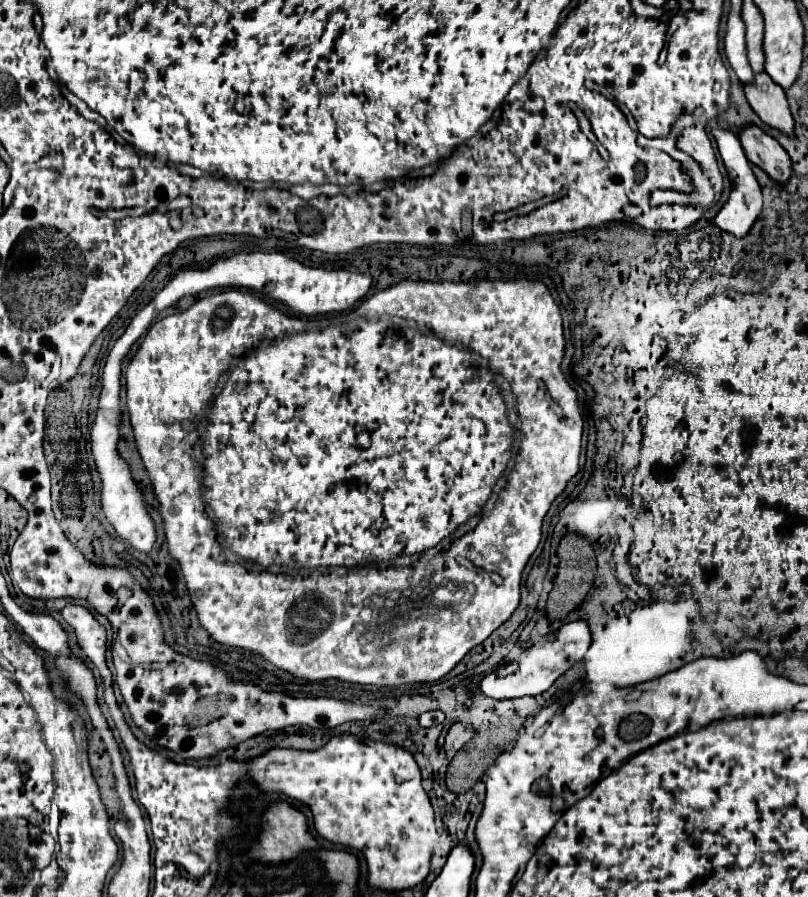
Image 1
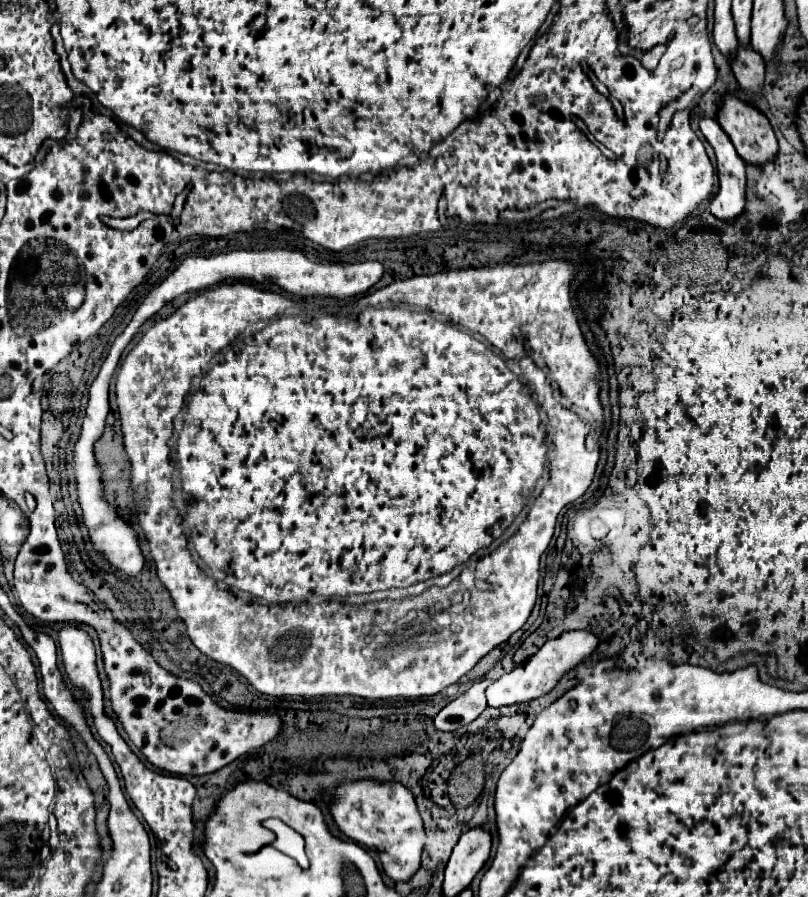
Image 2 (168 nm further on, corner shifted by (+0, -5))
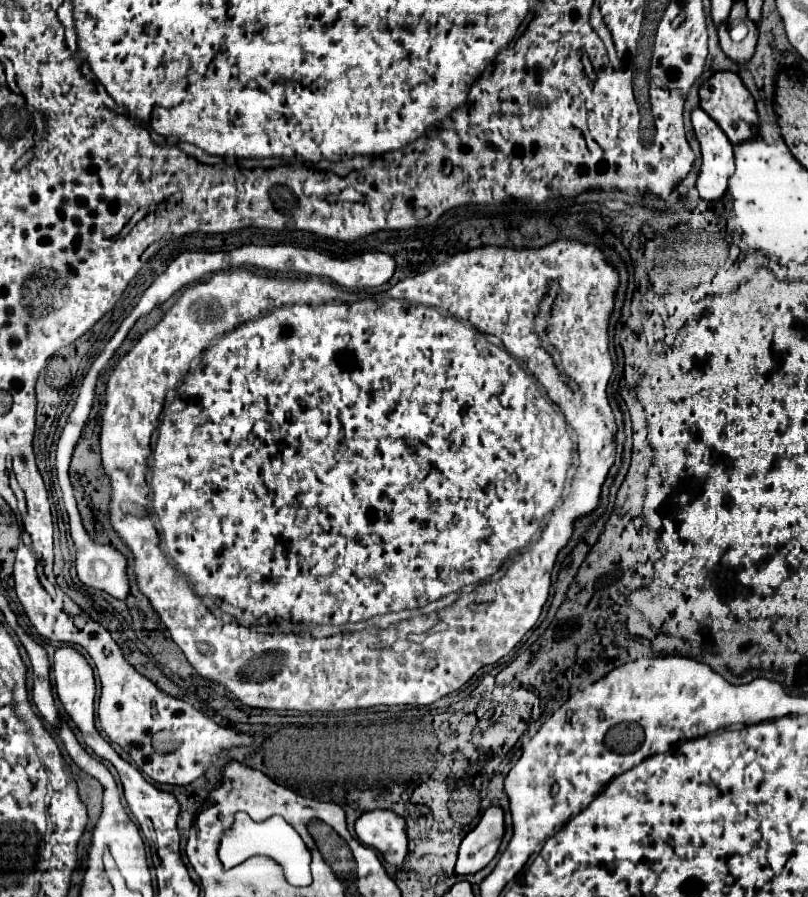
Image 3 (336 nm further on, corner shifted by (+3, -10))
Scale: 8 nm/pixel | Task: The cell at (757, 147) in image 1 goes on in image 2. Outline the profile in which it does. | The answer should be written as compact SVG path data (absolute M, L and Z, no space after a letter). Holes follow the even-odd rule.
M728 96L724 100L724 104L720 106L718 112L718 124L724 128L724 132L730 136L736 152L742 156L742 160L746 160L746 164L766 164L772 162L778 154L778 140L774 136L774 130L770 126L770 122L766 120L766 116L762 112L758 112L754 106L740 102L734 96Z

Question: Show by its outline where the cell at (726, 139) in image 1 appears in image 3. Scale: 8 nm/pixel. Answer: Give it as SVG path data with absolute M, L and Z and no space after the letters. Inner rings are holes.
M701 107L691 111L691 121L701 145L701 171L695 187L701 199L721 199L727 191L729 175L735 171L733 145L723 129Z

